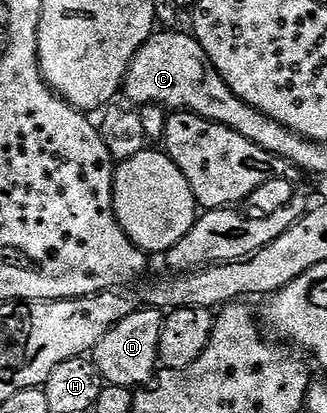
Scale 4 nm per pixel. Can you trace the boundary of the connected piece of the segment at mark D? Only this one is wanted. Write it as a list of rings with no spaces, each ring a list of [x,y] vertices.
[[[148,308],[145,312],[144,309],[137,310],[134,314],[122,318],[122,322],[110,329],[102,342],[98,342],[94,349],[94,362],[105,384],[140,390],[153,383],[160,363],[158,342],[164,325],[164,316],[159,312],[161,309],[156,308]]]

